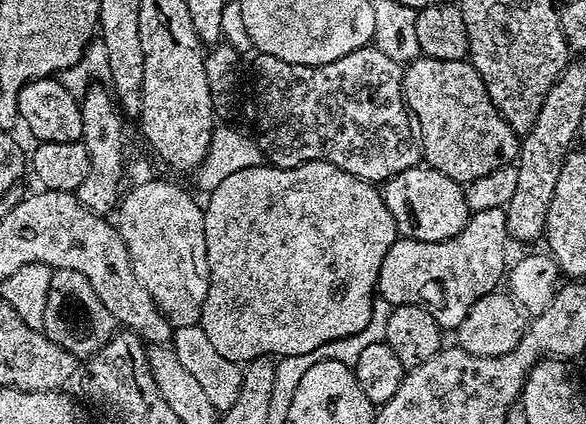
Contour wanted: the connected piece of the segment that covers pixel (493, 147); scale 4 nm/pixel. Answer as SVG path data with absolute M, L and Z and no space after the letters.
M416 59L404 67L402 80L404 104L414 120L418 132L418 142L425 164L438 173L450 177L455 183L467 185L478 177L486 177L486 173L494 173L494 169L506 167L517 162L520 153L520 139L500 111L490 101L486 85L480 80L480 75L472 67L468 59L458 61L438 61L437 59Z

